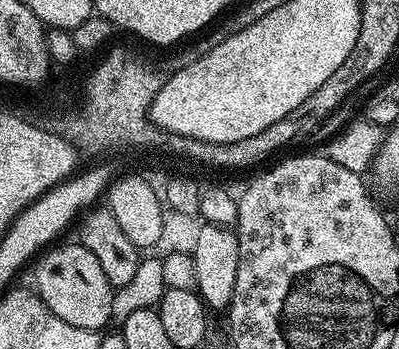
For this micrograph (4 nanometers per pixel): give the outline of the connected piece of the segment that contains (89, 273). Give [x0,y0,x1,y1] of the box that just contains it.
[35,242,113,330]

